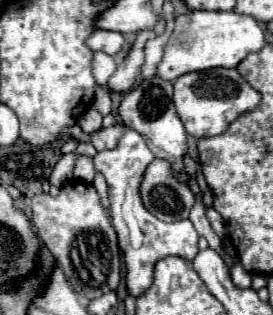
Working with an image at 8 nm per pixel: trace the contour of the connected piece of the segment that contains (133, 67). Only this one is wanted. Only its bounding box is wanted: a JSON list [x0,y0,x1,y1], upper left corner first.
[108,33,152,93]

